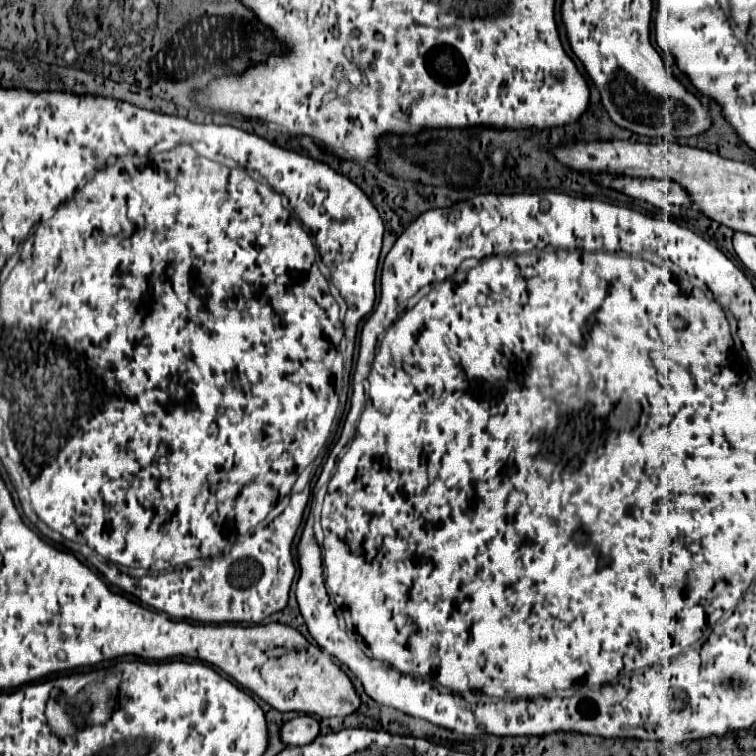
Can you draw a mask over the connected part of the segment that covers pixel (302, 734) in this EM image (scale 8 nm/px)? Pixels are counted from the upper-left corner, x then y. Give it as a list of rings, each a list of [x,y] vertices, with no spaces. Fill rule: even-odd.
[[[298,715],[280,727],[280,739],[284,745],[306,745],[318,735],[318,721],[310,715]]]

